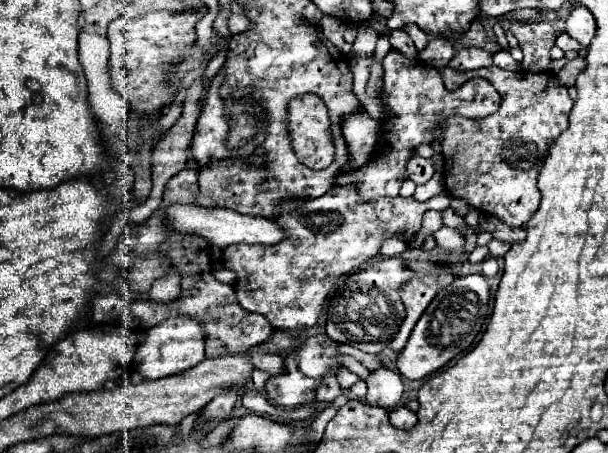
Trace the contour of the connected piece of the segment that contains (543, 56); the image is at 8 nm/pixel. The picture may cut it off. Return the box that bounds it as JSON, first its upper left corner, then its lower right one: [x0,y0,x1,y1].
[510,22,556,72]

